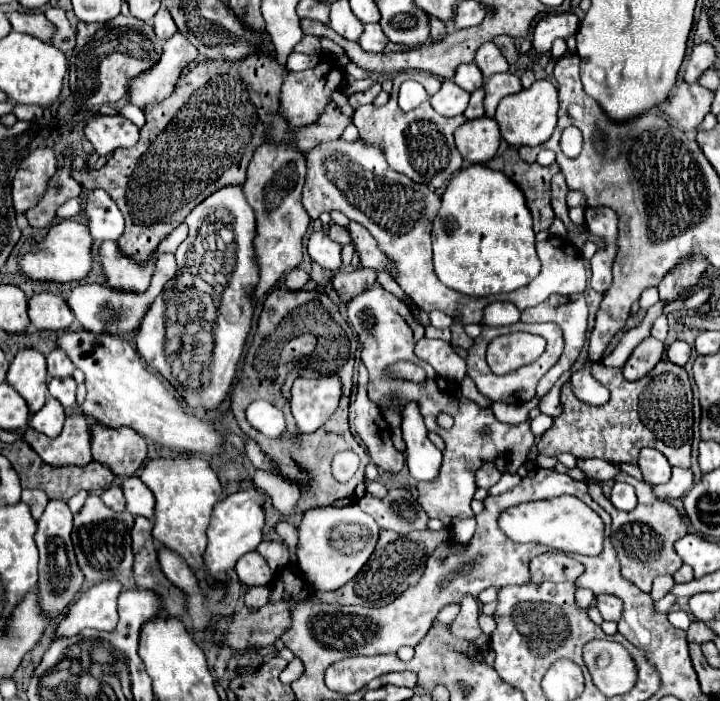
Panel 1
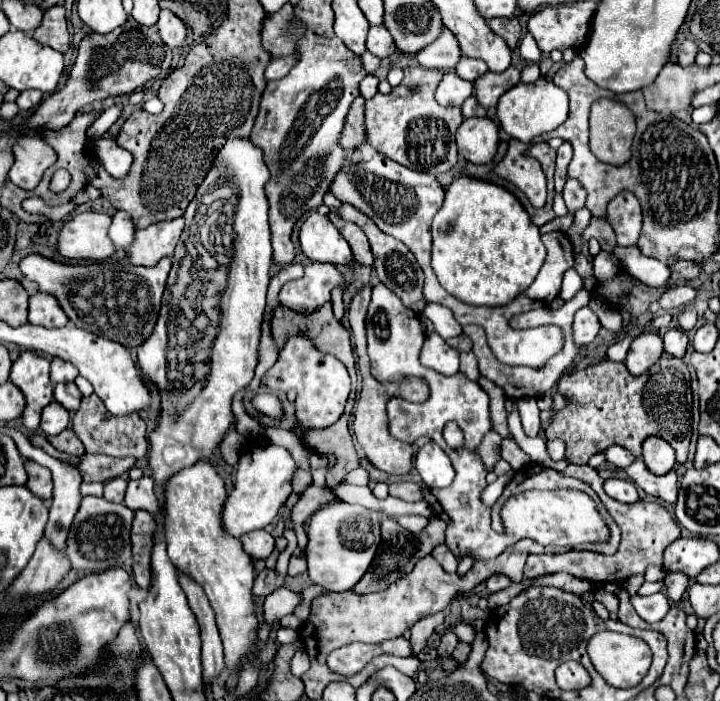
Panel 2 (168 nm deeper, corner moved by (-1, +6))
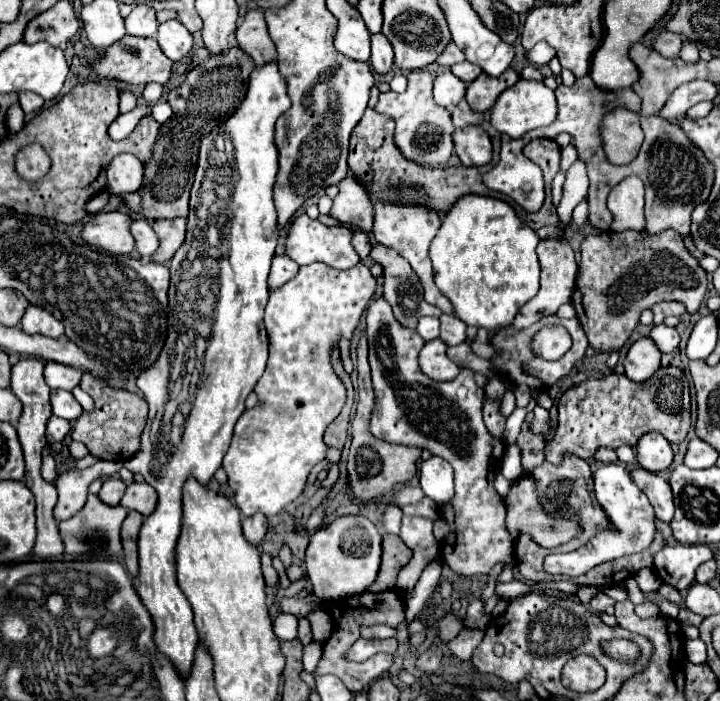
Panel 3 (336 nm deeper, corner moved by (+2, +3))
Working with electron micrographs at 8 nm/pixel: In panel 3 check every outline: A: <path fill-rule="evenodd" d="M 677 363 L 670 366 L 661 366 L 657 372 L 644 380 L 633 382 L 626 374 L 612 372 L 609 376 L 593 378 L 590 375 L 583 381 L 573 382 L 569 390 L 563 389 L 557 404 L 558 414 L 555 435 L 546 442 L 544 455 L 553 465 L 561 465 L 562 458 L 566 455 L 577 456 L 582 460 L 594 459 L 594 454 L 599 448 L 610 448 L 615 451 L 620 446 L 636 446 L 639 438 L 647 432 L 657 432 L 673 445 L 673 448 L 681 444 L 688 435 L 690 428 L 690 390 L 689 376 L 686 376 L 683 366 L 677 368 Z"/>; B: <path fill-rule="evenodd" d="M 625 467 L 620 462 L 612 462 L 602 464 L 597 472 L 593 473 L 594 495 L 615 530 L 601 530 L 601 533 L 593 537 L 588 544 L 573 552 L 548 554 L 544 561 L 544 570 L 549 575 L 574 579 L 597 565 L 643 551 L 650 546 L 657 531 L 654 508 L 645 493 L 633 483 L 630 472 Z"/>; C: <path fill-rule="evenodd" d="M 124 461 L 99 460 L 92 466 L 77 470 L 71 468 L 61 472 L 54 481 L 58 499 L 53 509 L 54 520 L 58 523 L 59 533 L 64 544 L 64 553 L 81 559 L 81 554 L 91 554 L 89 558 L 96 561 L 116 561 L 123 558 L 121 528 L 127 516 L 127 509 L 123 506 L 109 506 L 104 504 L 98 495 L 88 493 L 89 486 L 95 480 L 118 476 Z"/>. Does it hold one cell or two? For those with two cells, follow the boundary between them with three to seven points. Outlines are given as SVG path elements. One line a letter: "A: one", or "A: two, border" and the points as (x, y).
A: one
B: one
C: two, border (88, 493), (84, 504), (73, 515), (58, 523)

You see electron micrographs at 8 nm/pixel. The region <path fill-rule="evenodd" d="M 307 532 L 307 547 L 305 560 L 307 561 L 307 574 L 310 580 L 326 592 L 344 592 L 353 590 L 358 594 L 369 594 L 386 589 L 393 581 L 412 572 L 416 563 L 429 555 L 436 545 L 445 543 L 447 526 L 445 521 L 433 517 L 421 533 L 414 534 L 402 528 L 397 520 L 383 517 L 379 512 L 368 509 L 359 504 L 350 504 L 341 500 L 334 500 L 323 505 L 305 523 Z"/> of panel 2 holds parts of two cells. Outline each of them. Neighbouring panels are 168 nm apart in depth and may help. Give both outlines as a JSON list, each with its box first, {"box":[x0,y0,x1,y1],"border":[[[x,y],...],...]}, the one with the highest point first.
[{"box":[304,500,382,592],"border":[[[334,500],[318,509],[305,523],[307,547],[304,556],[310,580],[326,592],[353,590],[371,567],[381,545],[382,517],[373,509],[341,500]]]},{"box":[353,517,447,594],"border":[[[382,517],[381,536],[382,542],[377,549],[376,556],[373,559],[371,567],[367,573],[358,581],[353,591],[358,594],[369,594],[386,589],[393,581],[398,581],[401,577],[412,572],[416,563],[429,555],[436,545],[445,543],[445,532],[447,526],[445,521],[433,517],[429,519],[428,525],[421,533],[414,534],[407,529],[402,528],[397,520],[393,518]]]}]

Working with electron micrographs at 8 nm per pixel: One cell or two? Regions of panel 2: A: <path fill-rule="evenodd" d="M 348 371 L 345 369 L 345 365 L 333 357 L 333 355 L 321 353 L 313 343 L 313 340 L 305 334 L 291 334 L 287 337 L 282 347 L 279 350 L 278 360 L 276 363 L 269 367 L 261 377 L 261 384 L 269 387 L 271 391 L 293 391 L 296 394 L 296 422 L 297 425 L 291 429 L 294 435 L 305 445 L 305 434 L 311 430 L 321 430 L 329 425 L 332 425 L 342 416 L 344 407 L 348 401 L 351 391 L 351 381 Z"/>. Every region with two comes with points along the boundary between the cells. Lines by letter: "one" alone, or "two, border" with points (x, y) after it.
A: one

